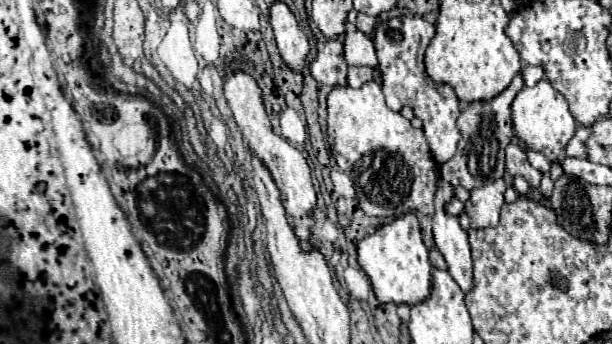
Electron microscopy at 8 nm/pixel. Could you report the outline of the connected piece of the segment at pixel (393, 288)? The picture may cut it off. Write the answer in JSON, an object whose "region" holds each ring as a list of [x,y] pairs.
{"region":[[[408,213],[390,225],[382,225],[374,235],[364,237],[358,243],[358,263],[370,277],[380,303],[418,305],[432,293],[432,265],[428,261],[428,249],[422,243],[420,223],[414,213]]]}

